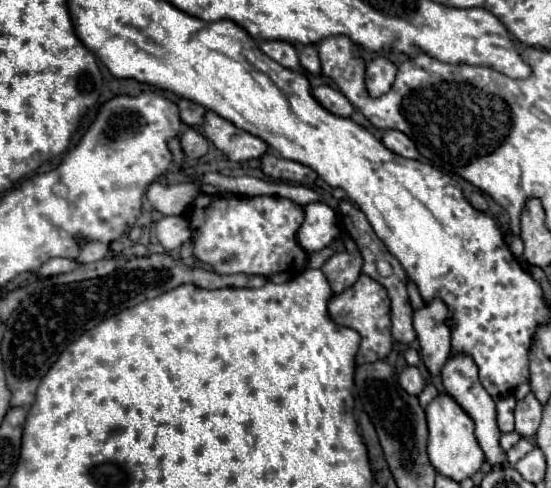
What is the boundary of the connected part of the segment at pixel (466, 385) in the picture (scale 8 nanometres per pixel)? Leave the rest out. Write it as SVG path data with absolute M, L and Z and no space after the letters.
M455 354L455 356L449 356L447 364L443 366L443 372L441 372L441 378L443 378L443 386L445 386L445 392L471 416L471 420L475 422L475 438L485 454L485 460L493 466L493 468L503 468L507 466L507 456L505 456L505 450L499 446L499 438L501 438L501 432L497 428L497 422L495 422L495 402L493 398L487 394L487 390L483 390L481 382L479 382L479 374L475 370L475 364L471 360L471 356L467 354Z

